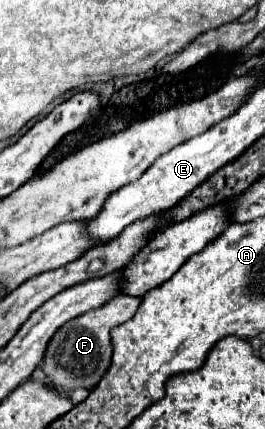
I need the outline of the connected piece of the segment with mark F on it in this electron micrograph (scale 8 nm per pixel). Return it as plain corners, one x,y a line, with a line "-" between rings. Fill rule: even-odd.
129,294
115,296
101,308
85,312
83,316
79,316
75,320
69,320
67,324
63,324
63,328
59,328
55,332
55,336
49,340
45,356
43,356
43,372
57,390
63,390
63,392
71,392
77,388
93,390
99,384
101,376
105,374
105,370
111,362
109,332
115,326
133,318
139,302
141,302
139,298
129,296

